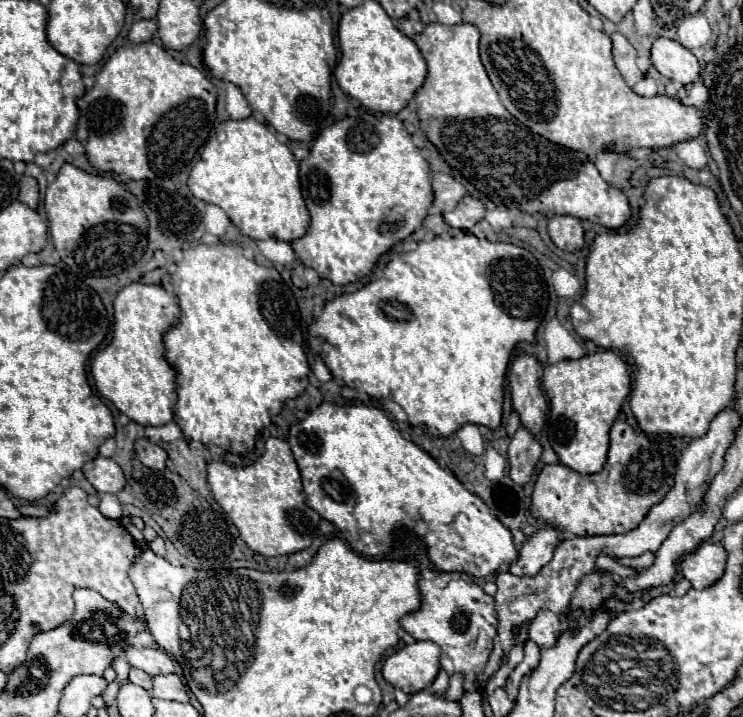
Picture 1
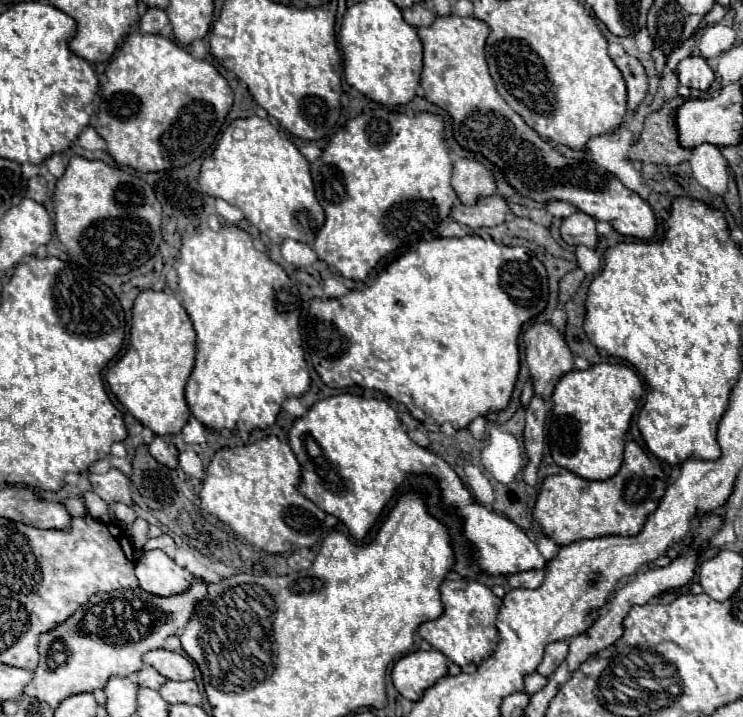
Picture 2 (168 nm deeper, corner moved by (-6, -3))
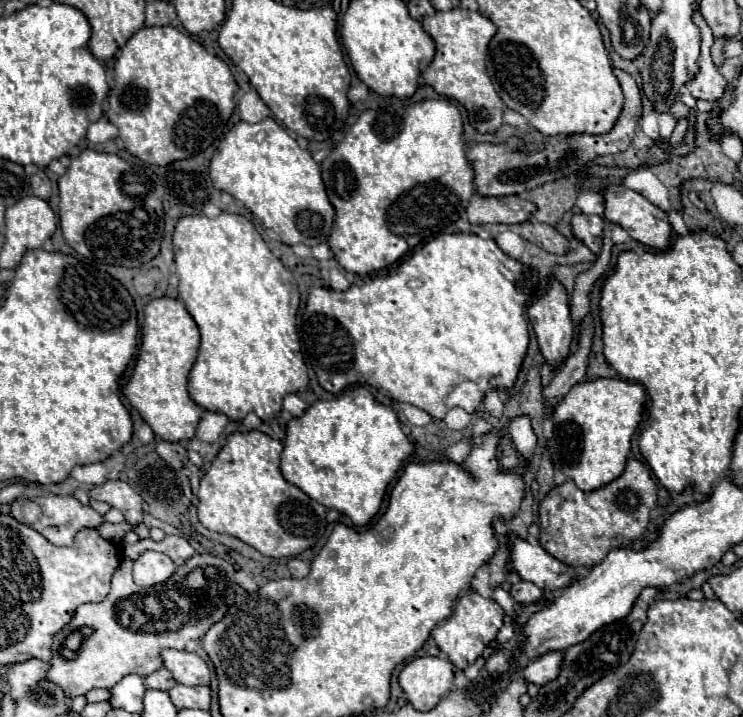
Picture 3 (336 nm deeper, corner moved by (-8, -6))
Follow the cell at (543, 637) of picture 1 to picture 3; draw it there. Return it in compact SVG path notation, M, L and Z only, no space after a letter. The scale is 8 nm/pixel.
M548 652L544 654L544 658L536 658L536 662L530 662L524 668L524 678L532 684L544 686L548 682L552 682L552 678L556 678L556 674L560 674L560 662L562 662L562 652Z

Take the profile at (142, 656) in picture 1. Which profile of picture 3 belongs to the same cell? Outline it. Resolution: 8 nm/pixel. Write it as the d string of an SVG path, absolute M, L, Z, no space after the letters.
M162 650L162 664L166 670L172 672L172 678L184 686L200 686L210 682L208 664L192 652L184 650Z

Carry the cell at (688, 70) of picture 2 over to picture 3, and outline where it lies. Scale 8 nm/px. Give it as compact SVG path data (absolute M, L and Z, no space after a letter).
M694 14L694 22L700 26L701 55L699 57L700 66L696 76L692 78L692 82L688 82L688 90L694 98L704 98L708 102L714 102L718 98L722 98L724 88L726 88L726 80L720 74L720 70L714 66L711 58L711 46L714 37L710 26L704 22L704 18L700 14Z

